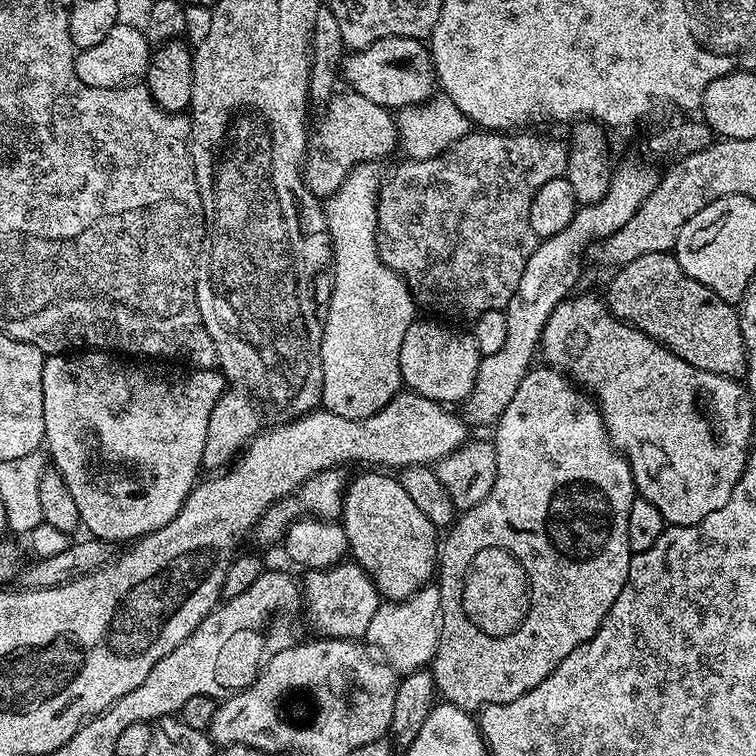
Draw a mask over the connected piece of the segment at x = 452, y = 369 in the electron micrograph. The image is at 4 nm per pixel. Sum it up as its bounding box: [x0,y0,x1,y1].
[400,318,482,406]

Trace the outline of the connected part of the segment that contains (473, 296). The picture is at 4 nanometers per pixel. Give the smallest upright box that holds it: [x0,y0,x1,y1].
[376,130,569,322]

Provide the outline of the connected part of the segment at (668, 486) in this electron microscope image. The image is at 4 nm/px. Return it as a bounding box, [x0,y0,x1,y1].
[542,294,754,526]

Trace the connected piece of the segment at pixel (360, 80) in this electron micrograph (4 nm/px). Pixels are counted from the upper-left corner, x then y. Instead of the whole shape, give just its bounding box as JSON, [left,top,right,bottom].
[342,36,438,110]

